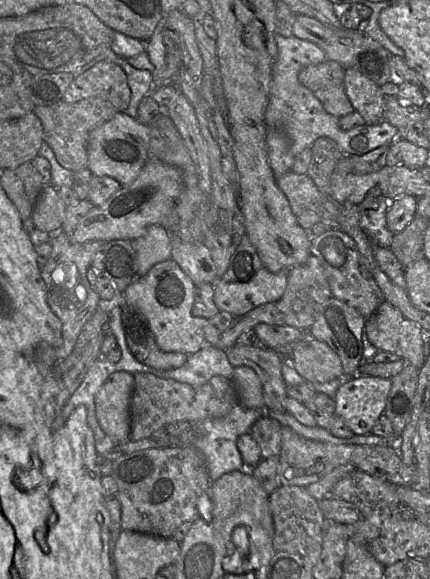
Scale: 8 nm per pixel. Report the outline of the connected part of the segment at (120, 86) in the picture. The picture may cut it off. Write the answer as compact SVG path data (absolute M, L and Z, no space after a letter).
M101 61L74 77L62 101L74 103L94 96L102 97L118 112L124 112L131 98L125 71L114 62Z

